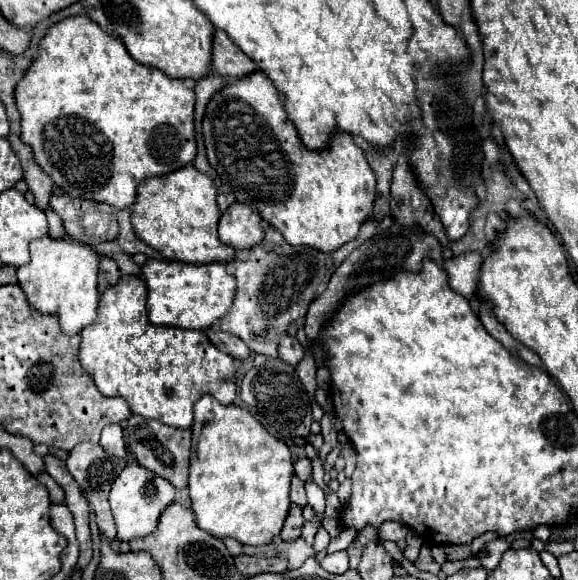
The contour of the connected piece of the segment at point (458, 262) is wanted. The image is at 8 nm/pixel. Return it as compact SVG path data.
M467 252L443 262L443 270L447 272L449 286L457 290L461 296L471 298L477 288L477 276L481 268L483 256L479 252Z

